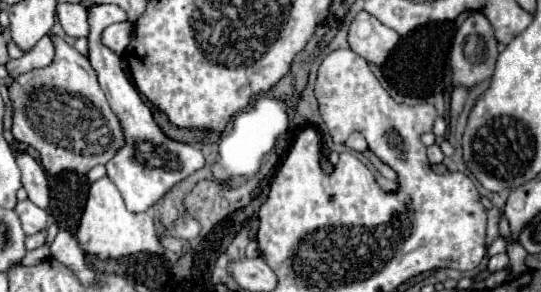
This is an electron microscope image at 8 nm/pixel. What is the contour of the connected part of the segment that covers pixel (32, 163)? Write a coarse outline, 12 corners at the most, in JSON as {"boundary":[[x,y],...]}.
{"boundary":[[28,152],[16,158],[28,198],[48,208],[44,168]]}

